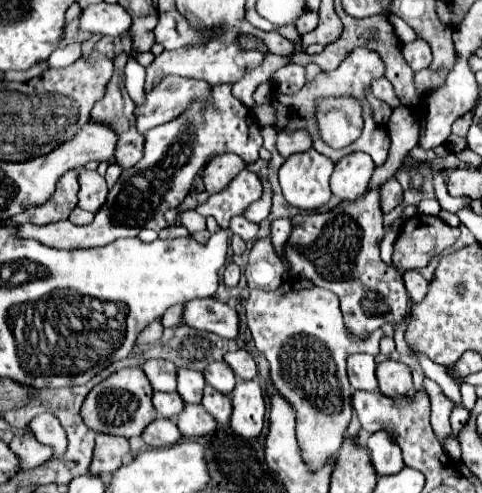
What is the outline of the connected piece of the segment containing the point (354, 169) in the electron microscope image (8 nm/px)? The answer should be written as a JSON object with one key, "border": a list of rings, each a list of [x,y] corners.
{"border":[[[351,153],[345,155],[337,165],[331,175],[331,191],[333,195],[345,199],[345,201],[355,201],[365,195],[369,179],[373,175],[375,163],[367,153]]]}

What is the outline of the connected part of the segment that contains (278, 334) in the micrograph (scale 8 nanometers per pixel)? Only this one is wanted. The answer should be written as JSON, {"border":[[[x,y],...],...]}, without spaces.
{"border":[[[285,281],[271,293],[253,289],[245,307],[255,347],[271,363],[271,383],[295,407],[301,459],[315,473],[339,451],[353,415],[351,385],[345,385],[347,357],[353,353],[377,355],[379,339],[393,337],[393,327],[385,323],[365,339],[351,337],[345,333],[343,317],[339,317],[339,299],[335,293],[319,289],[309,281]]]}

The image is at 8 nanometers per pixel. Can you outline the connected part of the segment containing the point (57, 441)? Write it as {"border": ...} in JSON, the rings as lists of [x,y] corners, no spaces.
{"border":[[[43,413],[43,415],[37,415],[31,423],[31,433],[35,435],[35,439],[47,447],[53,449],[53,455],[49,461],[53,459],[59,459],[63,457],[65,449],[67,449],[67,435],[63,431],[63,427],[59,425],[57,417],[51,415],[51,413]]]}

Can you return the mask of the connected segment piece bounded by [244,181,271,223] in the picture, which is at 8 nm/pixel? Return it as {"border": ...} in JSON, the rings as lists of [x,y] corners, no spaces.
{"border":[[[269,181],[263,183],[263,197],[259,201],[253,202],[245,211],[244,216],[254,223],[261,223],[267,219],[271,209],[271,185]]]}

